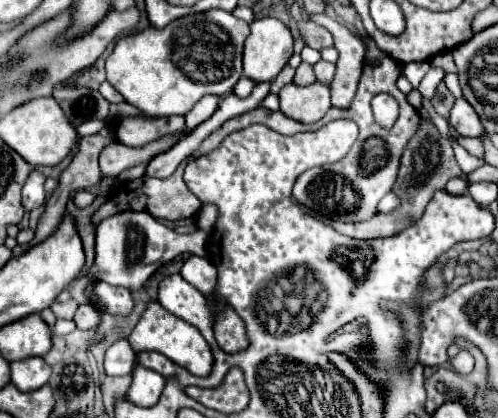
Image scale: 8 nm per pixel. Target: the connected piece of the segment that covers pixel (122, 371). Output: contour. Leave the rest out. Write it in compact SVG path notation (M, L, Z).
M122 339L106 351L104 369L108 375L128 375L134 367L134 361L136 361L136 353L132 351L130 343Z

